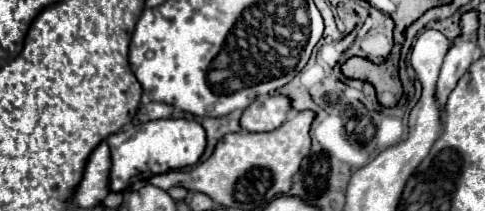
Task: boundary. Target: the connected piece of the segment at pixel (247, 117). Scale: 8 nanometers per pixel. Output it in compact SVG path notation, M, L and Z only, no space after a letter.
M275 94L275 96L259 96L255 102L251 102L239 124L243 132L269 132L283 124L291 110L289 98Z

